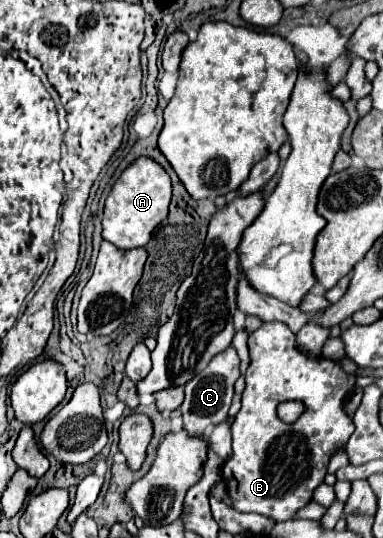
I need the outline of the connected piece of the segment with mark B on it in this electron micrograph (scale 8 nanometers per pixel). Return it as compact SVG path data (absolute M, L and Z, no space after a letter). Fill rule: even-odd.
M264 323L248 337L250 365L246 371L246 389L242 395L242 409L232 423L232 457L224 463L222 475L234 509L244 513L260 513L276 521L288 521L312 499L312 491L324 481L328 459L346 445L354 433L354 421L344 411L344 399L356 385L356 377L346 373L340 363L330 359L300 359L294 345L294 333L280 323ZM282 401L304 403L304 413L298 421L286 425L278 419L276 407Z

